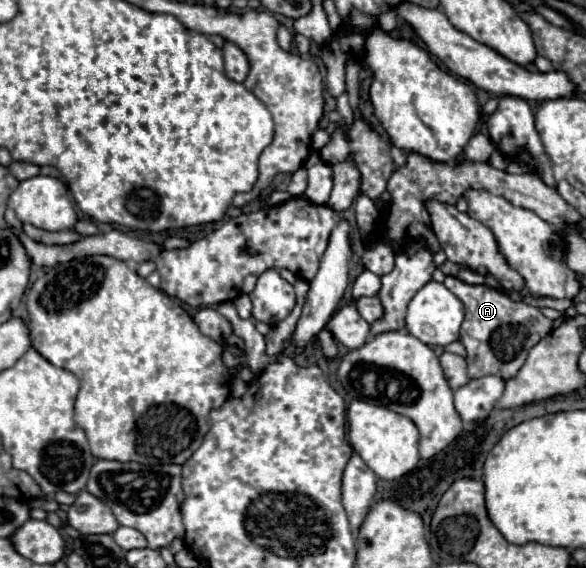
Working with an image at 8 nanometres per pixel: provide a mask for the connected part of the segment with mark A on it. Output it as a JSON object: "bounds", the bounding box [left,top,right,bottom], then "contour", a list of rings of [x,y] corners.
{"bounds":[444,275,552,379],"contour":[[[452,275],[446,277],[444,285],[464,305],[460,343],[466,347],[468,375],[472,379],[484,375],[498,375],[502,379],[514,377],[524,365],[528,351],[552,329],[552,321],[546,319],[536,307],[526,303],[514,303],[498,289],[492,289],[488,285],[470,285]]]}

